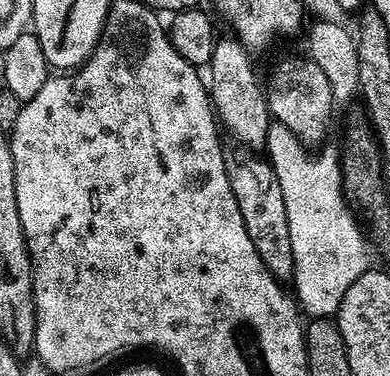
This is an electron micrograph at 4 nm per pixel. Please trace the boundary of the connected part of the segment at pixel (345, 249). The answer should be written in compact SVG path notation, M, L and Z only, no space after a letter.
M281 125L269 126L267 153L267 162L271 164L276 183L280 186L281 201L286 205L286 221L290 229L292 250L290 264L292 263L292 271L296 274L292 279L293 285L296 286L295 298L305 316L313 319L335 316L342 305L342 297L346 297L346 289L350 289L350 285L354 285L354 281L358 281L358 277L362 277L362 273L370 267L356 228L352 227L348 215L341 210L340 197L337 195L337 172L334 171L332 163L327 161L315 166L314 158L311 154L307 155L309 152L305 145L296 139L294 133Z

